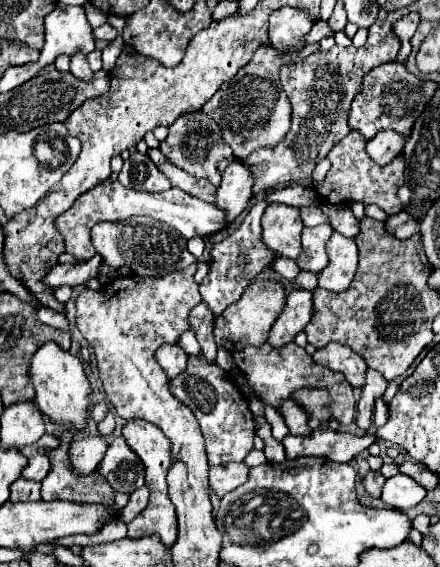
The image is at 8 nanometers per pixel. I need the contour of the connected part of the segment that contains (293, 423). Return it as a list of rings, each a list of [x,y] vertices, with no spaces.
[[[287,401],[279,407],[285,425],[289,427],[291,435],[307,435],[311,429],[307,427],[307,415],[299,409],[299,405],[295,401]]]

